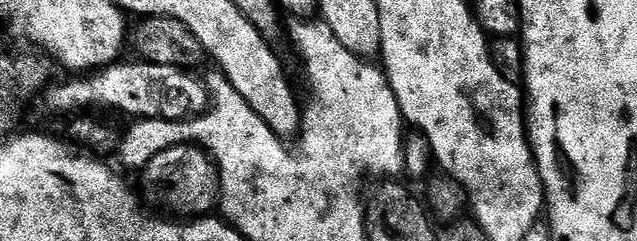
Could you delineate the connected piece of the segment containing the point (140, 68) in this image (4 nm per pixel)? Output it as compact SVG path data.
M132 59L129 65L124 64L105 65L99 71L73 76L73 81L64 81L61 85L53 84L43 94L45 107L52 113L76 115L79 114L76 113L79 109L88 109L91 105L105 105L108 109L121 109L122 112L129 113L129 118L146 121L186 121L208 112L208 86L191 72L174 67L150 65L147 61L139 59Z

